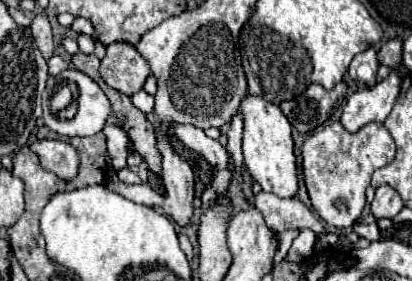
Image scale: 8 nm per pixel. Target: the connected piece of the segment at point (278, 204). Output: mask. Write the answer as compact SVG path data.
M260 191L254 195L254 205L260 207L266 225L276 233L282 233L286 229L312 229L316 235L330 231L296 197L282 199L272 193Z

